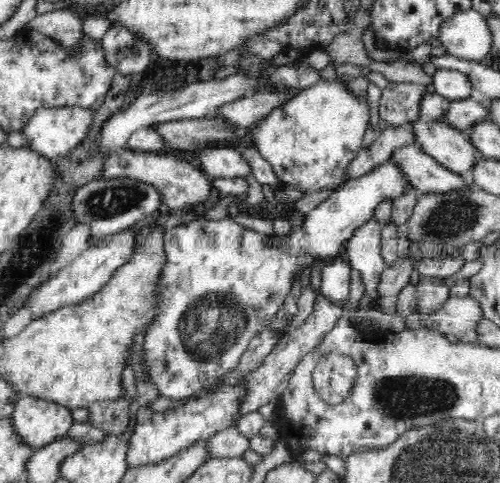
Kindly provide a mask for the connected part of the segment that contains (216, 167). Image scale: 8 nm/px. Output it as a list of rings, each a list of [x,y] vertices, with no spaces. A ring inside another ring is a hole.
[[[228,148],[200,151],[201,165],[204,173],[211,179],[244,178],[253,176],[250,162],[242,153]]]

